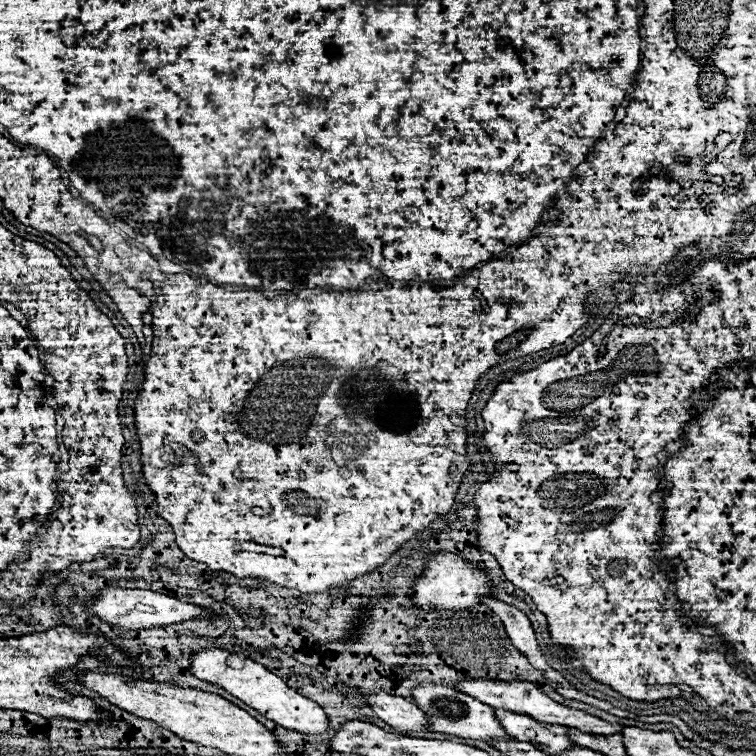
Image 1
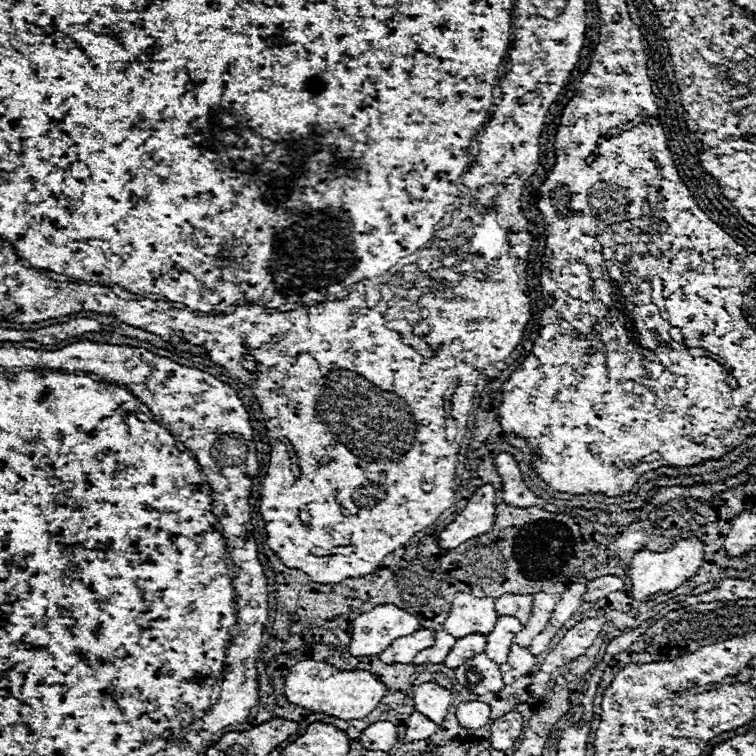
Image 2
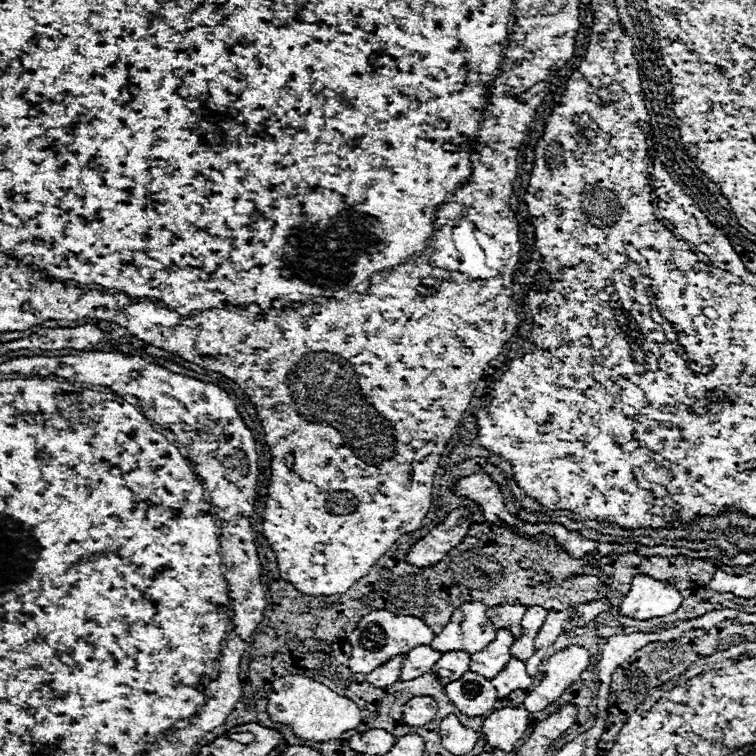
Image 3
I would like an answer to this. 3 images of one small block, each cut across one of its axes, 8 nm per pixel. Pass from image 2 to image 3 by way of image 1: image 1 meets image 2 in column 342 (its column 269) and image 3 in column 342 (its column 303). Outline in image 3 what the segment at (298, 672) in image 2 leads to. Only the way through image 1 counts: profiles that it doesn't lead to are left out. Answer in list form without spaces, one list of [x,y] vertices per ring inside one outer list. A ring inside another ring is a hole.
[[[284,676],[274,680],[266,710],[270,720],[288,724],[296,736],[304,740],[316,740],[316,742],[334,740],[346,730],[352,730],[362,722],[362,712],[354,700],[336,694],[328,686],[308,676]]]

